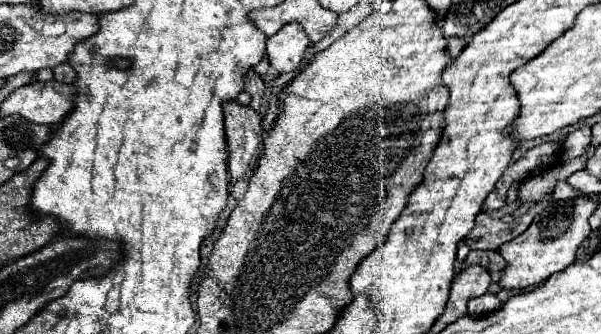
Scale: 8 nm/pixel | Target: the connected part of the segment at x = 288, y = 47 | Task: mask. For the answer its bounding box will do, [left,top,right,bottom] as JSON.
[266,23,310,73]

